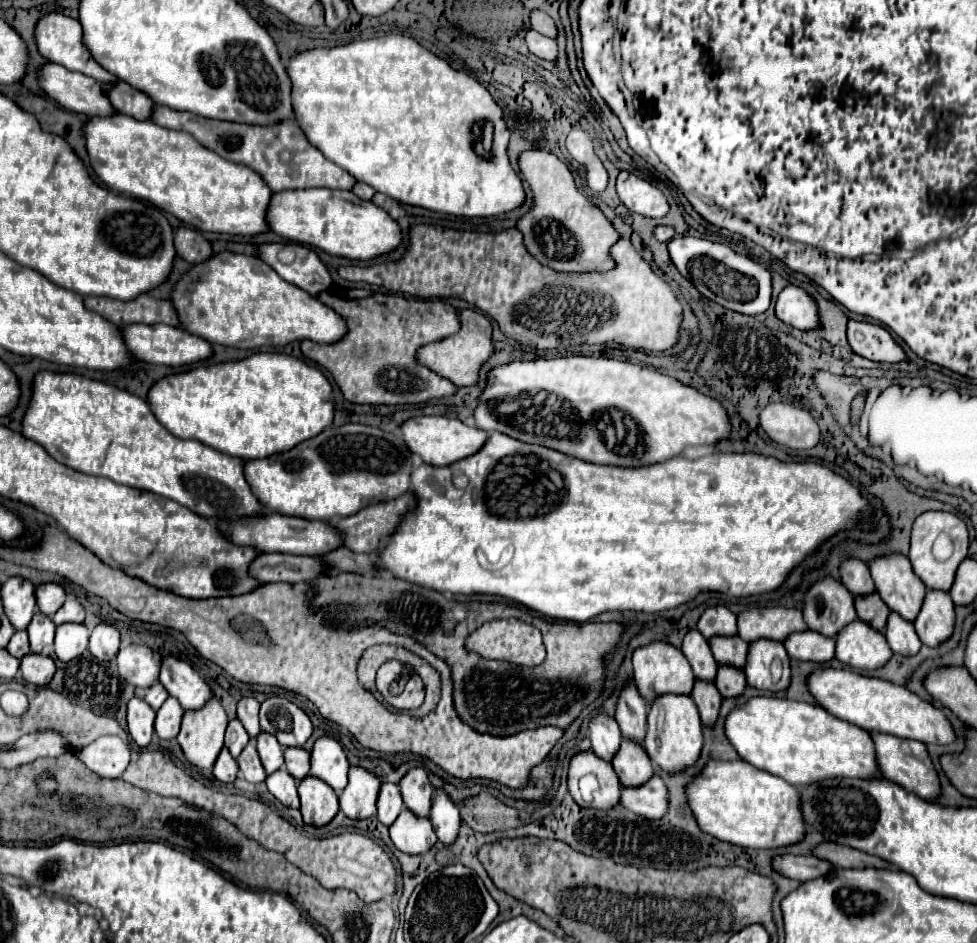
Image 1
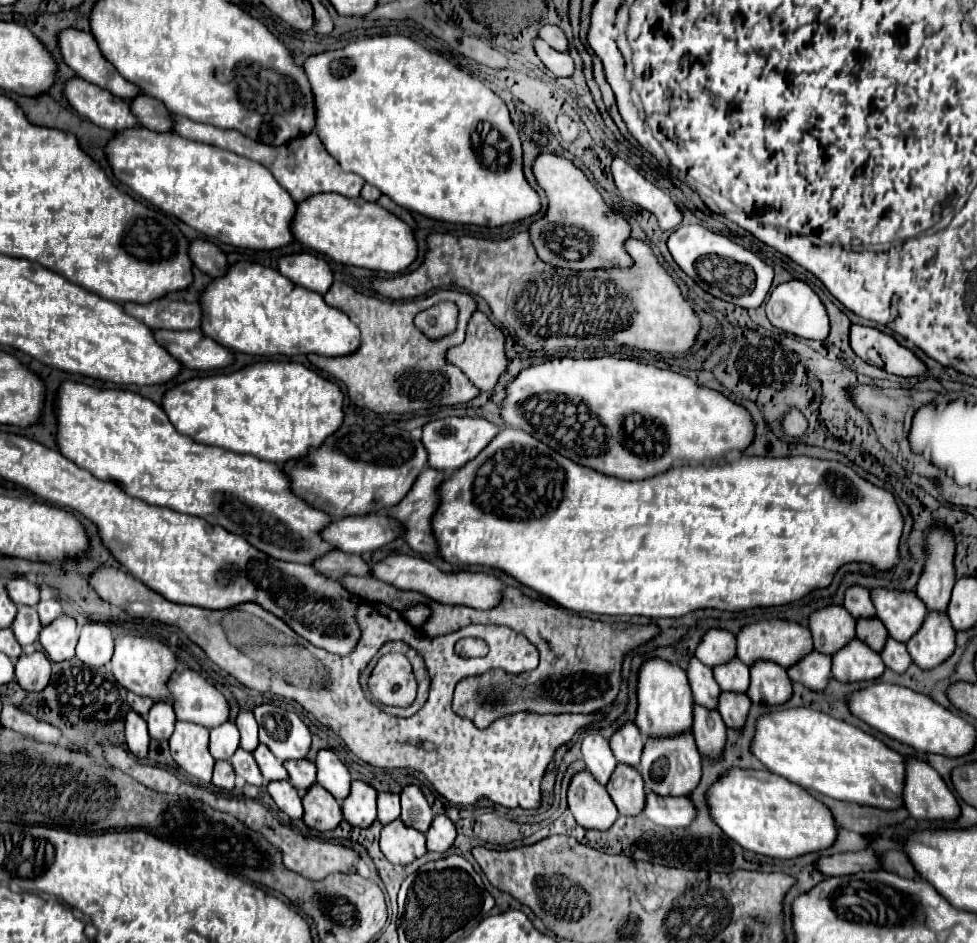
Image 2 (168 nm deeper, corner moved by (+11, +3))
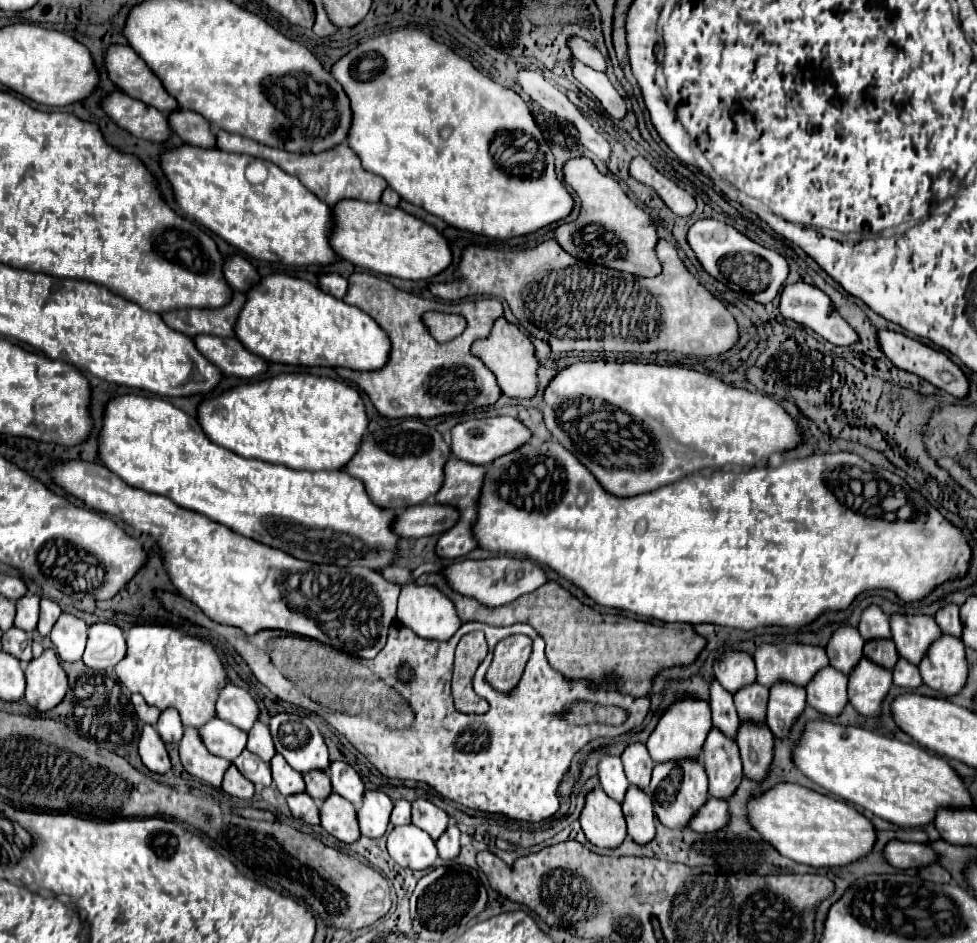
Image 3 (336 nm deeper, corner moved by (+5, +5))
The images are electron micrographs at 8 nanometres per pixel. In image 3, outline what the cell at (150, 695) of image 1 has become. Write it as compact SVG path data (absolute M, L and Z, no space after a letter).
M133 694L131 702L133 702L133 706L135 706L137 716L139 716L145 724L151 724L151 726L153 726L153 724L157 722L157 718L159 718L161 712L159 712L155 706L149 706L149 704L143 700L141 694Z

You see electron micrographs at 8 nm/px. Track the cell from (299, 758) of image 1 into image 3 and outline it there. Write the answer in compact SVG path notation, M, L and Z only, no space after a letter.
M311 770L309 774L303 774L305 790L313 800L323 800L331 792L331 782L323 770Z

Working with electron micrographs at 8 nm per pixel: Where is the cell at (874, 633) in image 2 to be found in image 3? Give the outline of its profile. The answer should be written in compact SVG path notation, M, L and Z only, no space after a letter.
M877 638L877 640L867 640L865 648L863 648L865 656L869 660L873 660L875 664L883 666L883 668L893 668L895 660L899 658L895 642L891 638Z

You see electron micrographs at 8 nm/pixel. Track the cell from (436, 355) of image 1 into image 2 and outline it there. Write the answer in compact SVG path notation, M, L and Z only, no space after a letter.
M475 312L469 328L467 338L461 346L455 346L447 352L447 360L455 366L459 366L467 378L479 388L479 390L493 390L499 376L507 372L507 356L505 356L505 334L501 328L497 328L483 312Z

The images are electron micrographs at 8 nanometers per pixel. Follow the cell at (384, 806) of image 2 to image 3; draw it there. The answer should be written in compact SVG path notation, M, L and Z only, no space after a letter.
M397 800L395 802L395 808L391 812L391 822L395 826L399 824L409 824L411 822L411 802L407 800Z

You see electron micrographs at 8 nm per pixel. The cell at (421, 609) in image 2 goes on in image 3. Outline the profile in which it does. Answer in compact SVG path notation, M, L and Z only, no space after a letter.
M387 566L387 568L381 568L377 570L387 582L393 582L393 584L401 584L401 596L399 596L399 608L397 608L397 620L403 622L405 626L409 626L415 634L423 636L423 638L435 638L435 640L447 640L455 634L455 630L459 630L461 622L455 614L455 606L453 602L443 596L437 588L433 586L415 586L411 576L409 576L409 570L407 568L401 568L401 566Z

